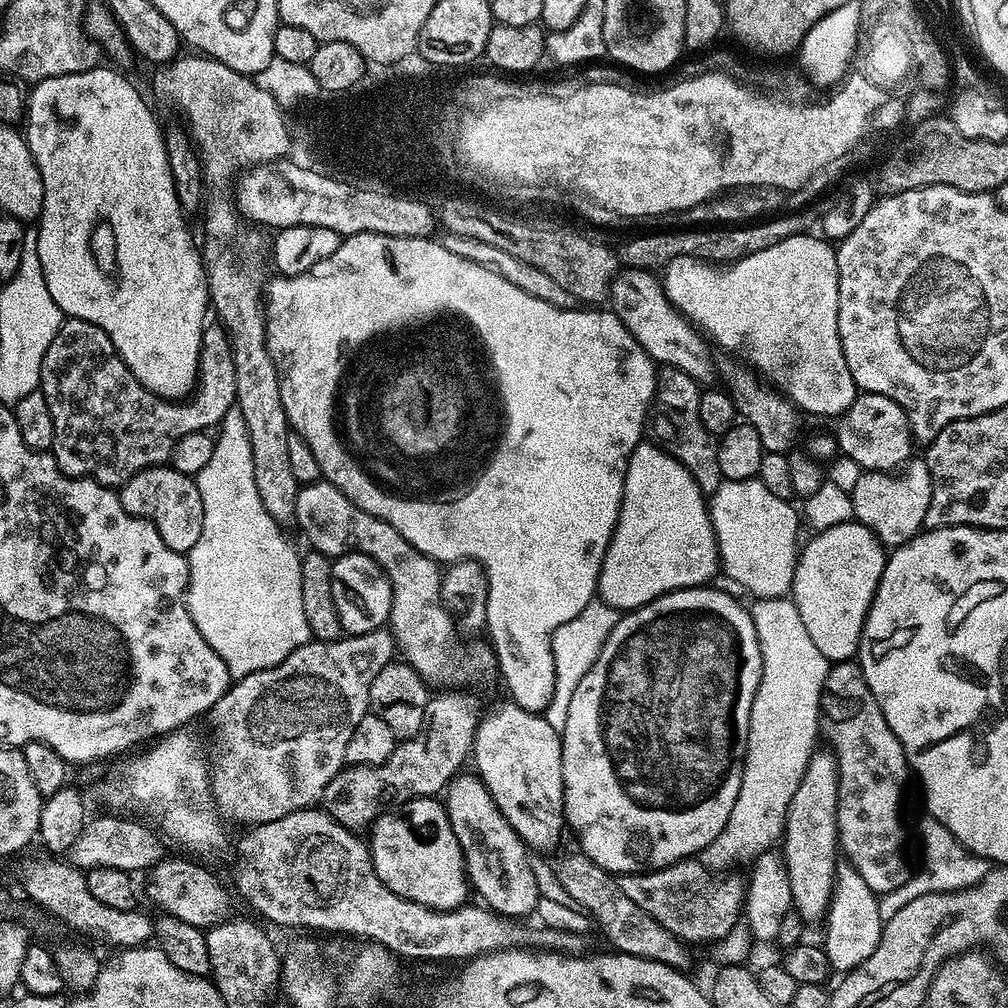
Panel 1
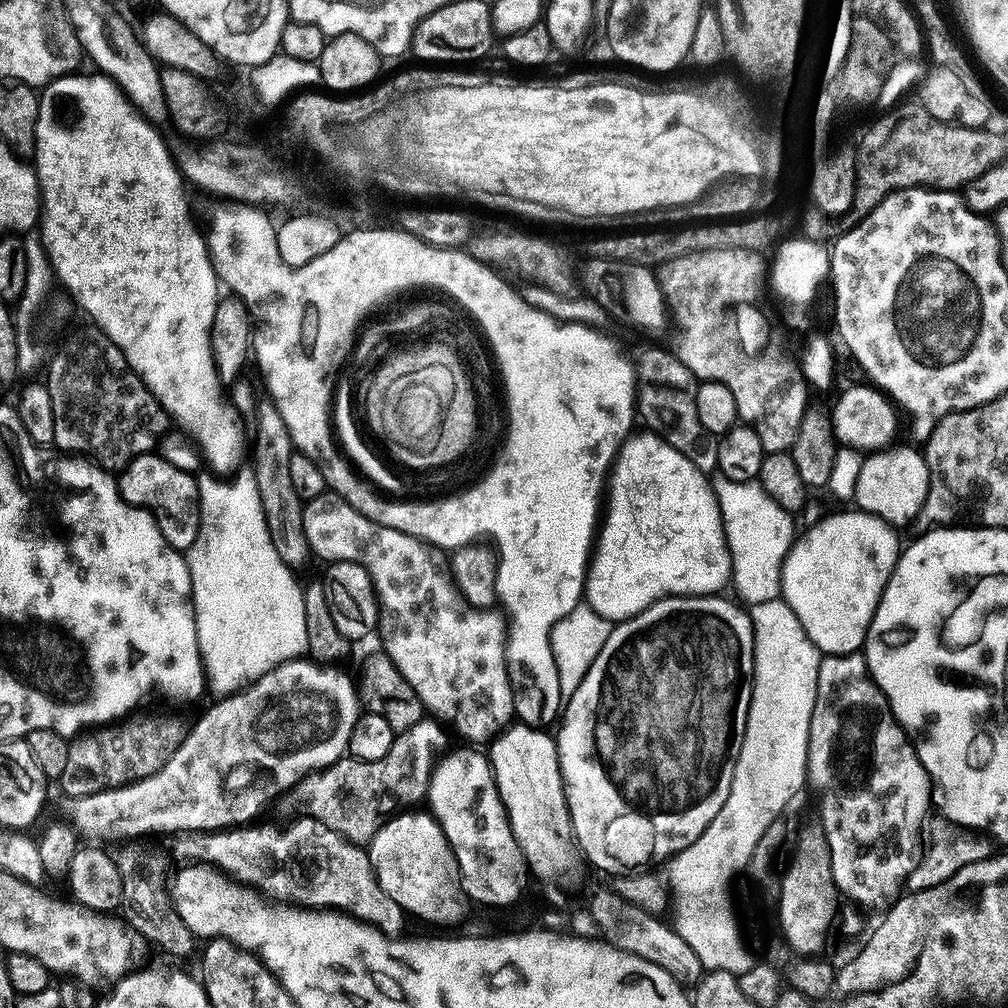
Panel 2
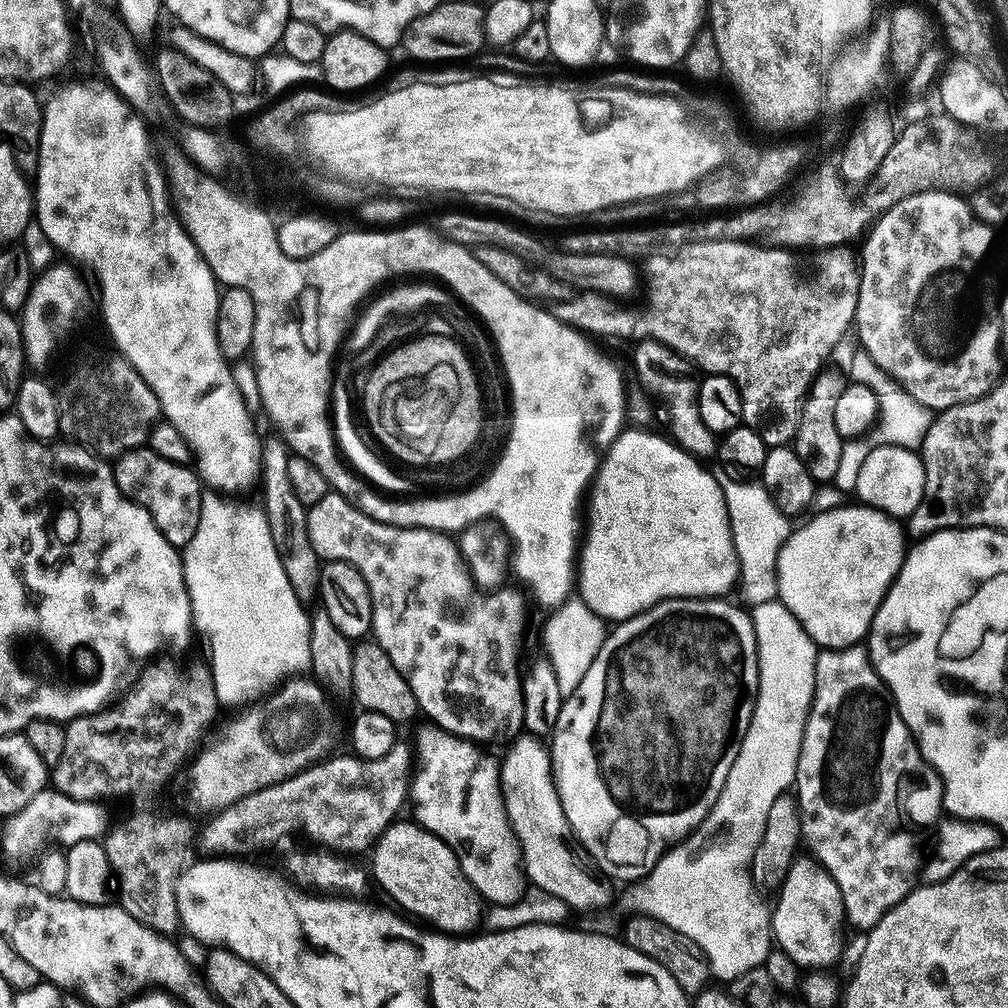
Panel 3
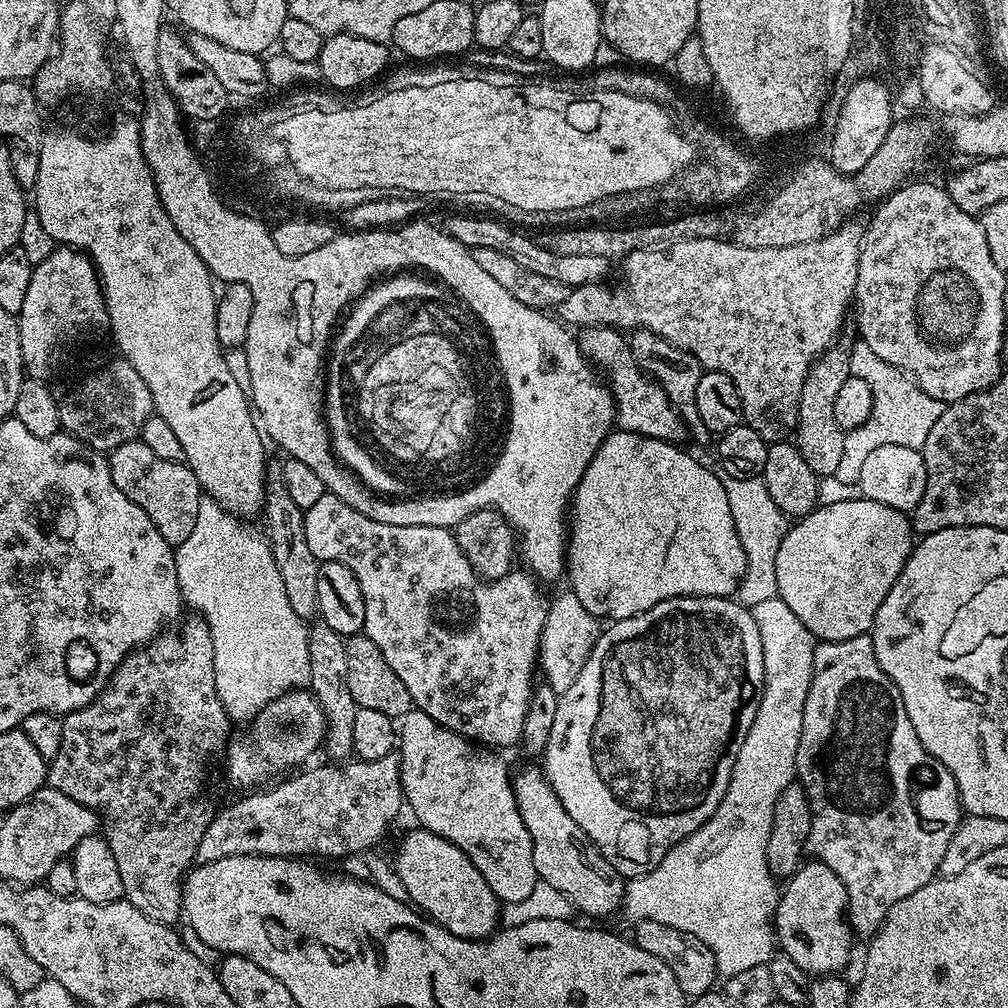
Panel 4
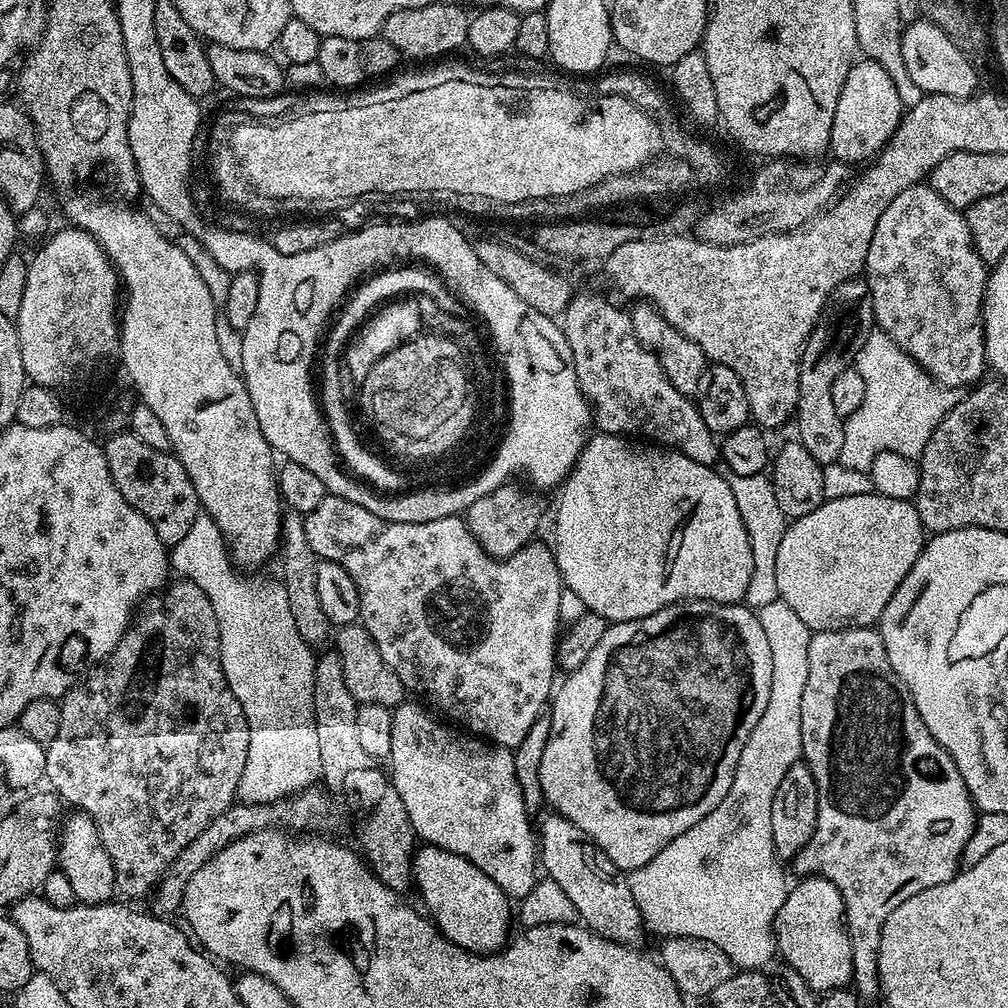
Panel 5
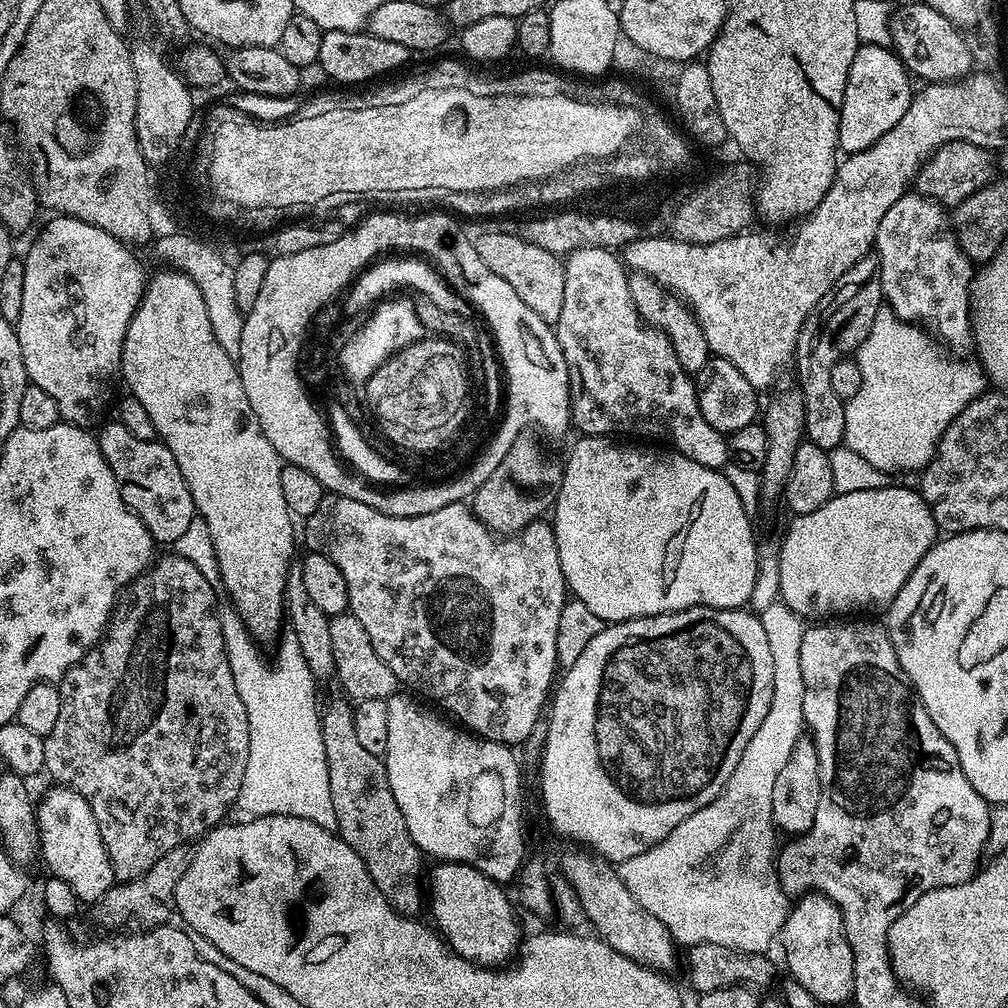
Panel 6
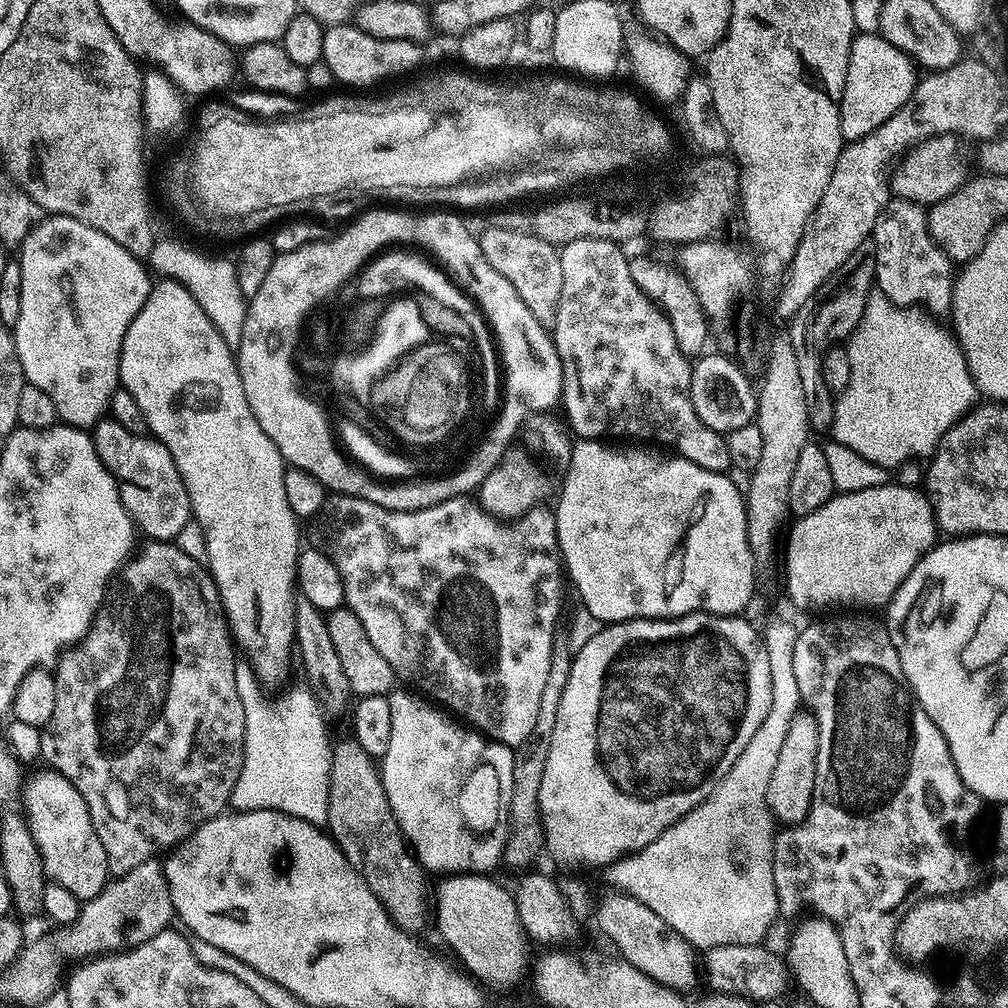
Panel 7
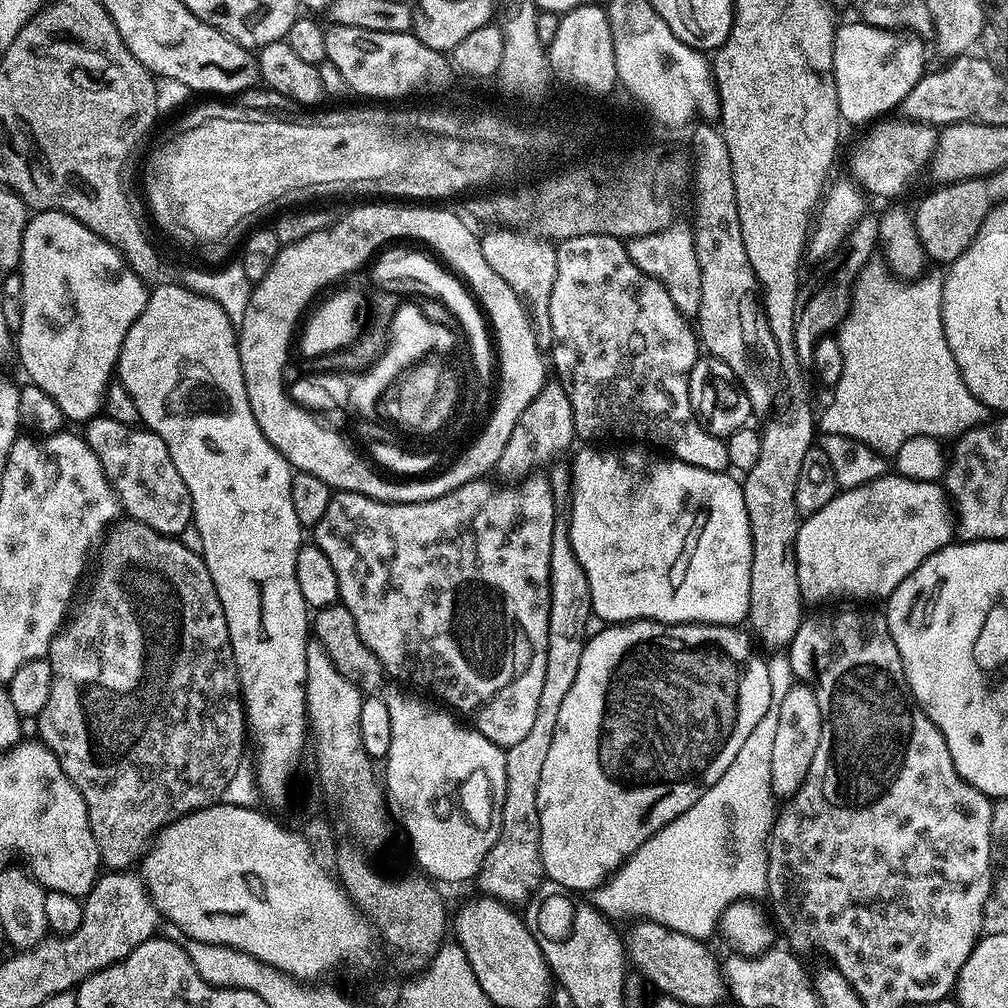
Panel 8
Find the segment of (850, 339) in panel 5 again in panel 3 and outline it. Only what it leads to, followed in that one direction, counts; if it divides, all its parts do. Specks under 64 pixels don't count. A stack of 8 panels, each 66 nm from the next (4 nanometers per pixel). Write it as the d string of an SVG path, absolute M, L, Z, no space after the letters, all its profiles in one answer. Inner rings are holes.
M825 367L815 373L814 379L800 407L800 421L794 447L802 466L806 468L812 480L817 485L835 481L838 474L838 461L842 459L842 446L846 443L845 437L838 434L838 426L834 426L834 409L842 390L846 390L850 383L849 377L844 376L836 368Z

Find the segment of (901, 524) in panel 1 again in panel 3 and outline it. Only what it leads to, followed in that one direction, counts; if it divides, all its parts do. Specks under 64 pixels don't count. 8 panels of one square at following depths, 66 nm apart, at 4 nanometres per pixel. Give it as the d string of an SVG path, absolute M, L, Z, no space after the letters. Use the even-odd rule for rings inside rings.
M887 442L873 445L858 470L855 495L867 507L884 511L895 519L911 516L924 493L925 474L923 460L913 449L898 447Z

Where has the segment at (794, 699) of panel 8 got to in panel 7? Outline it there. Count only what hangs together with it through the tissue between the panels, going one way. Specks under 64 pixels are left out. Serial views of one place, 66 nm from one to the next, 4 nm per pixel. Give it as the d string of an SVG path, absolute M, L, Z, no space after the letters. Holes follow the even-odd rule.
M800 710L786 730L786 739L782 741L782 751L778 753L778 763L768 787L768 808L781 825L798 824L808 817L814 794L814 774L818 762L818 722L807 710Z

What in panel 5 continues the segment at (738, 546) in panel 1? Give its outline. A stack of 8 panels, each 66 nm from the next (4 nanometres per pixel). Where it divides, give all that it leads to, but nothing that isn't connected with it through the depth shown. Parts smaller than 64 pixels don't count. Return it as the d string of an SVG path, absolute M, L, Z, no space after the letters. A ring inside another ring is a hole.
M723 463L719 465L718 471L726 486L730 486L734 502L738 502L738 514L742 514L742 526L746 526L746 534L750 538L750 554L754 558L754 570L750 574L750 586L746 586L743 603L753 610L759 610L762 606L770 606L770 602L780 599L778 546L782 546L782 538L789 521L782 514L782 510L778 510L778 498L774 498L771 475L764 472L737 474Z

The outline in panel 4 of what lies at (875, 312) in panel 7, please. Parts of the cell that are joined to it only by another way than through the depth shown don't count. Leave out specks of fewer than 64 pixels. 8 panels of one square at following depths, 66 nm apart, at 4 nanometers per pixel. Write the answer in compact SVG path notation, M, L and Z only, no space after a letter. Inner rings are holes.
M856 342L853 346L852 356L850 355L850 372L851 375L862 378L868 383L872 391L870 418L866 418L862 426L845 431L842 463L839 464L835 474L838 478L842 478L842 482L855 484L859 478L862 462L878 446L892 443L894 446L923 449L926 434L930 434L930 430L934 430L934 422L938 422L942 404L941 401L926 395L911 376L882 362L882 358L878 358L866 343Z

